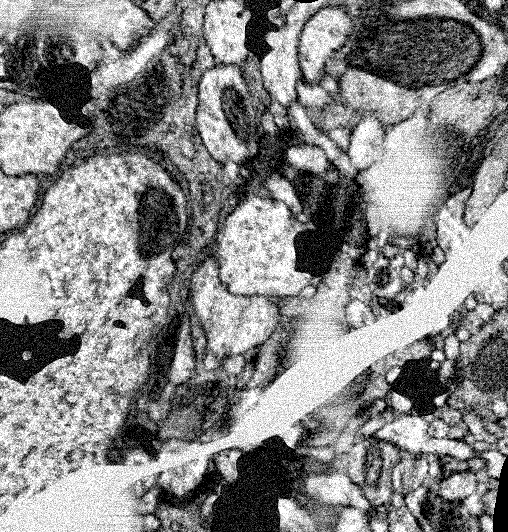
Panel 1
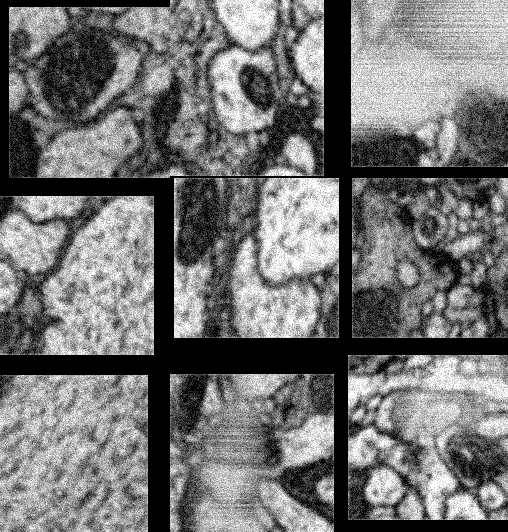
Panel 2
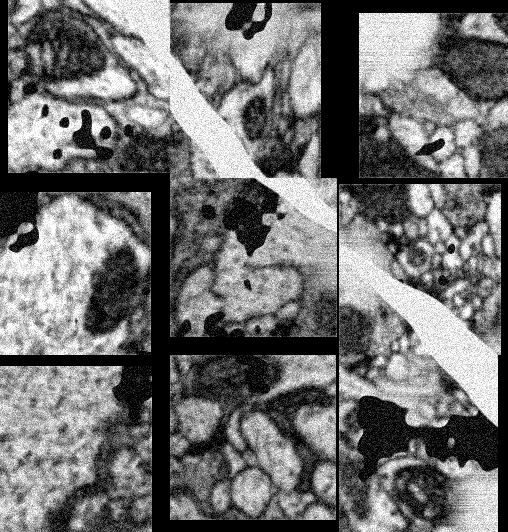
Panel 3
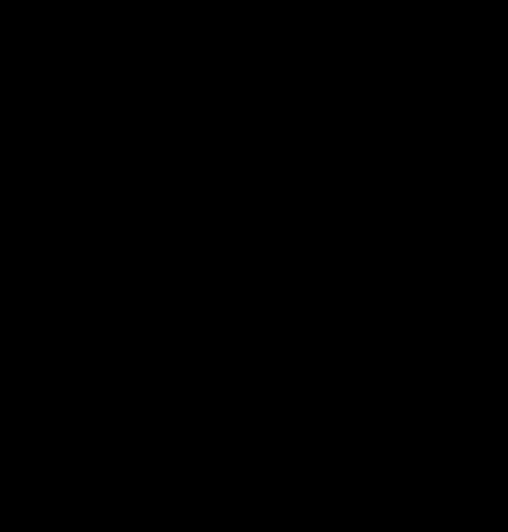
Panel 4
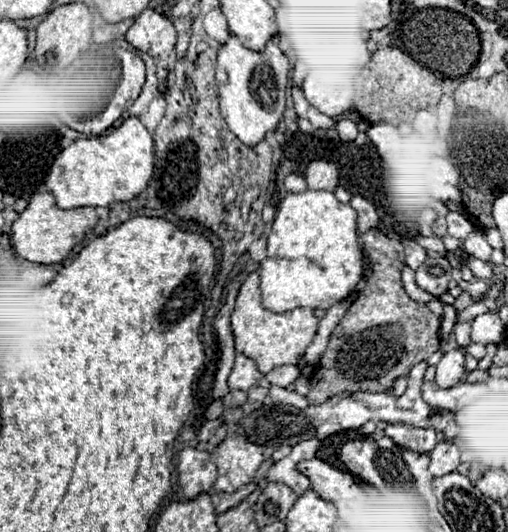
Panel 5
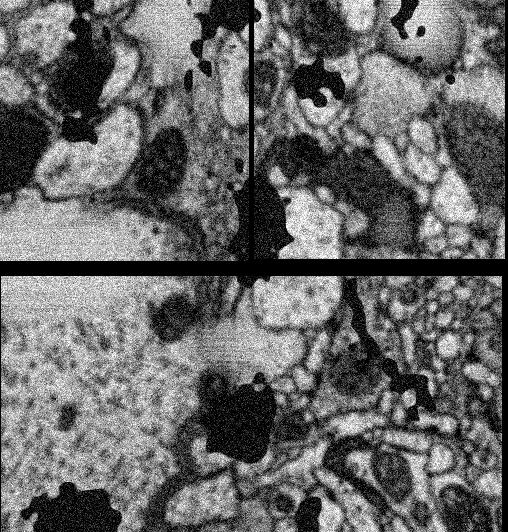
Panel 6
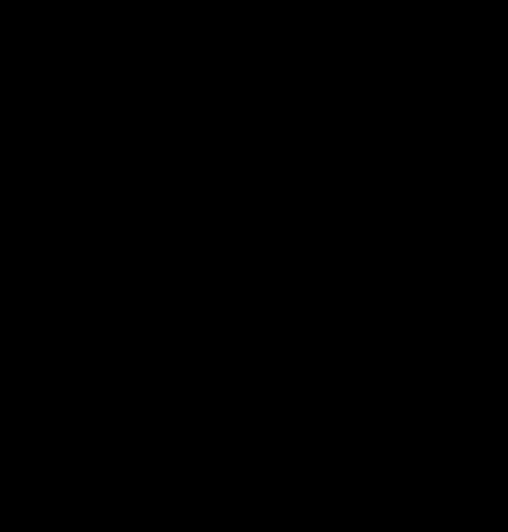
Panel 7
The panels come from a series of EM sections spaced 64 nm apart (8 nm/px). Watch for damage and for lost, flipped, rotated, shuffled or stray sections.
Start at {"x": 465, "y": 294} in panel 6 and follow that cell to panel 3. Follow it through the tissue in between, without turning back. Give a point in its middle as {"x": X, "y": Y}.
{"x": 453, "y": 261}

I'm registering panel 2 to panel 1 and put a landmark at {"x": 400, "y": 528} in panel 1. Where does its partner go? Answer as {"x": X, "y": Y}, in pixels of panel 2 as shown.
{"x": 431, "y": 472}

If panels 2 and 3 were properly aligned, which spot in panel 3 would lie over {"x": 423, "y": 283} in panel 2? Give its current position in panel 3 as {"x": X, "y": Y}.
{"x": 394, "y": 325}

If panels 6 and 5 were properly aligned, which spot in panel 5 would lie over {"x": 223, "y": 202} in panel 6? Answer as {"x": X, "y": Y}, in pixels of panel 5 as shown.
{"x": 238, "y": 213}

